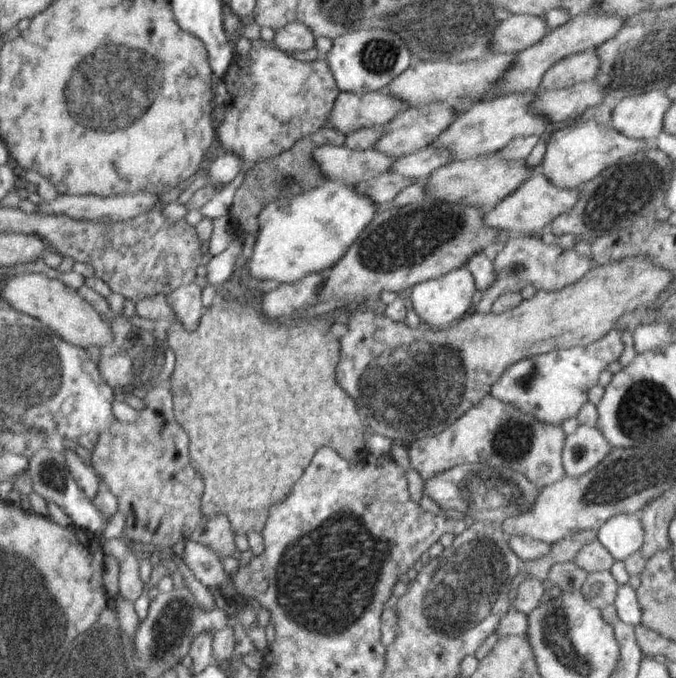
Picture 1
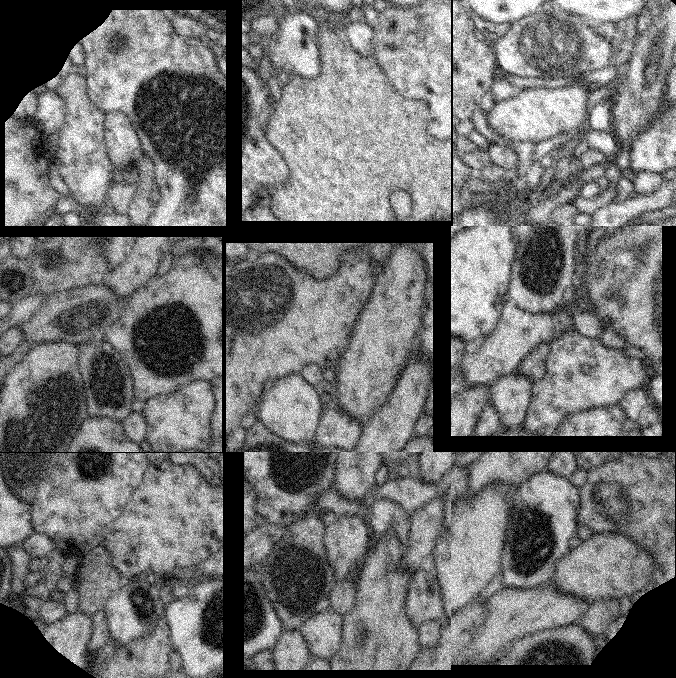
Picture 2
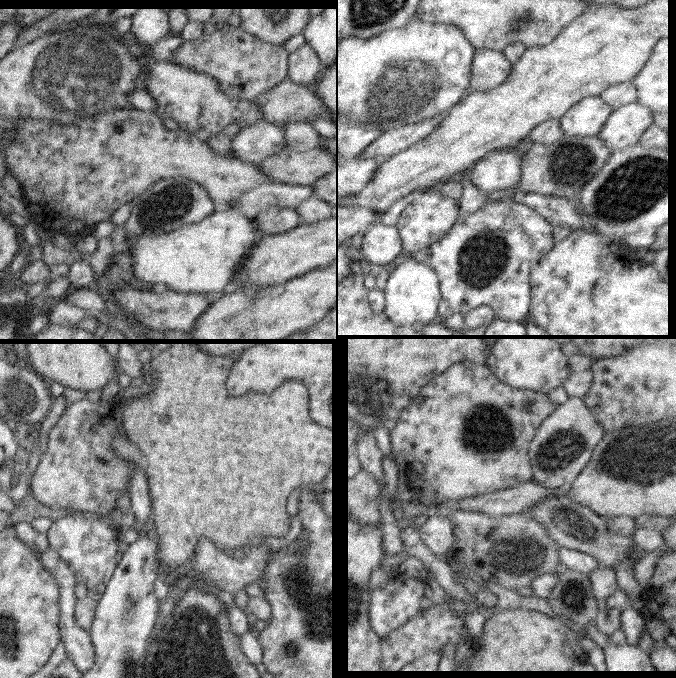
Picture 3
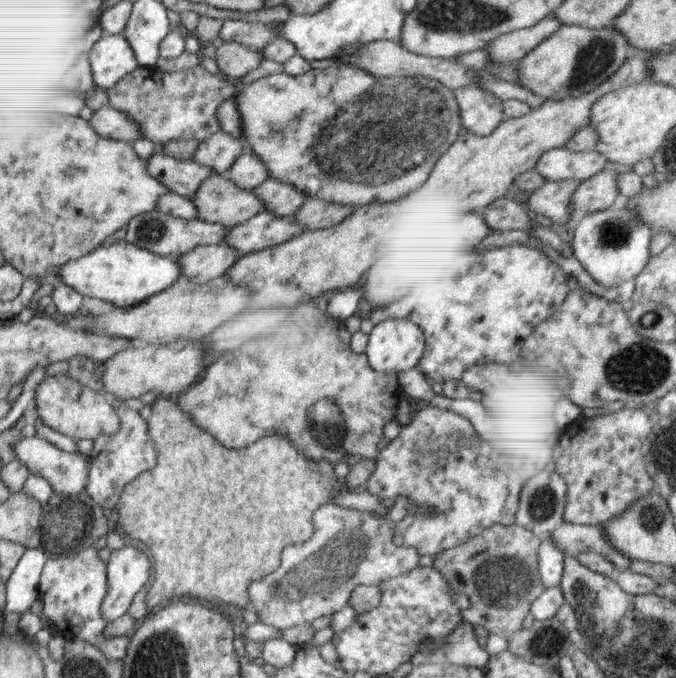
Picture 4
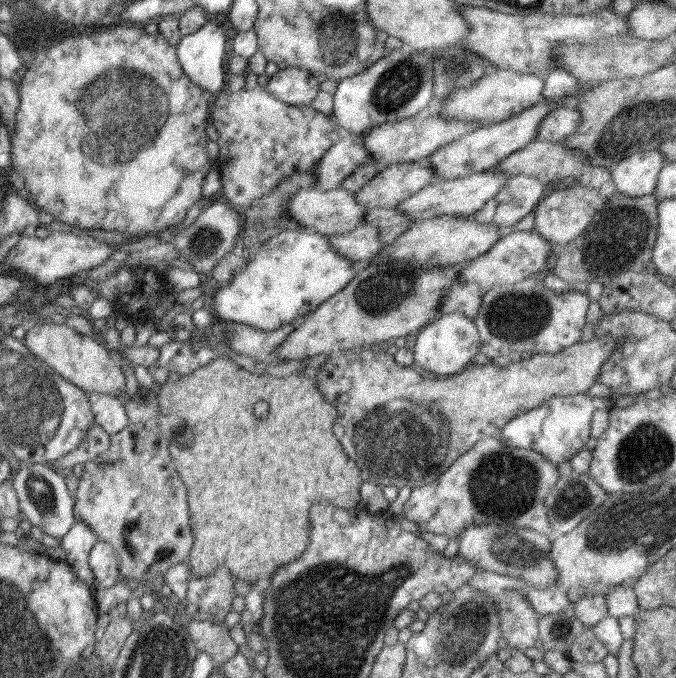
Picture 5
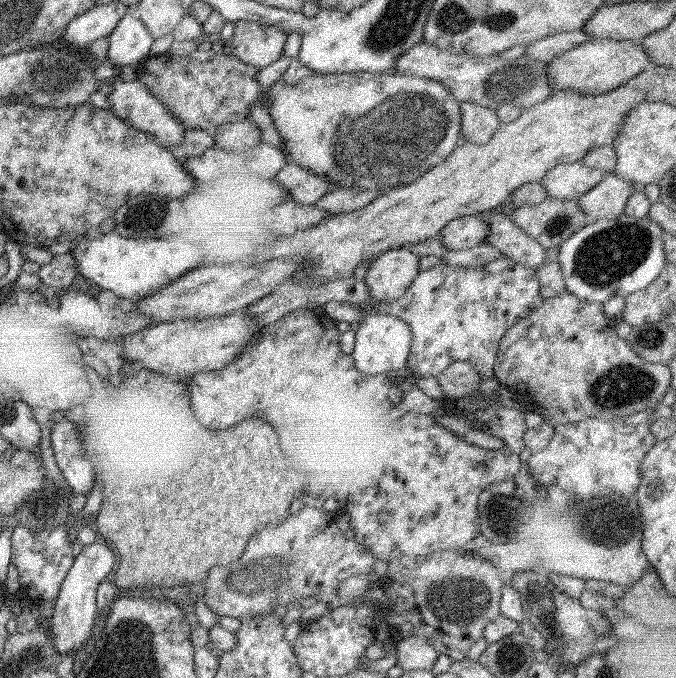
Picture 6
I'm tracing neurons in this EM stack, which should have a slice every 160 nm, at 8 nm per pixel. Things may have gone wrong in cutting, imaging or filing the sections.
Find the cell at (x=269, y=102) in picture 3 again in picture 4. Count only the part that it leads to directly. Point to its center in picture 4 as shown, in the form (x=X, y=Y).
(x=220, y=151)

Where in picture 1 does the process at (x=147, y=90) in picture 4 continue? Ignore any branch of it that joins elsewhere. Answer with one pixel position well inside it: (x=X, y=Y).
(x=296, y=38)

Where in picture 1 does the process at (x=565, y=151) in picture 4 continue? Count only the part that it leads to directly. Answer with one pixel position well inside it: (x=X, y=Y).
(x=641, y=117)

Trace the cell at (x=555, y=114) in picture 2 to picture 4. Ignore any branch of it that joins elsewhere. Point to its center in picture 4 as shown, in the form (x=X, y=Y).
(x=65, y=406)

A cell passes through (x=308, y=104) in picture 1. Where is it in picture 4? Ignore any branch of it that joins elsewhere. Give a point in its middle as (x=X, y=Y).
(x=113, y=125)

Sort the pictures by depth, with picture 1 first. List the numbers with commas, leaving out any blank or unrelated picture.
1, 5, 2, 3, 6, 4

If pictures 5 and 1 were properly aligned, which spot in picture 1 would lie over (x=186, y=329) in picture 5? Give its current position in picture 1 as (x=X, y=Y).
(x=180, y=295)

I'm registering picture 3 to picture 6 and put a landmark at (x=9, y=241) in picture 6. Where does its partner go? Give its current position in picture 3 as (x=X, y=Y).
(x=31, y=244)

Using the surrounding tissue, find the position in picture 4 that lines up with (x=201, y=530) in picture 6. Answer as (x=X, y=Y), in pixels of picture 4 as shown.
(x=234, y=534)

